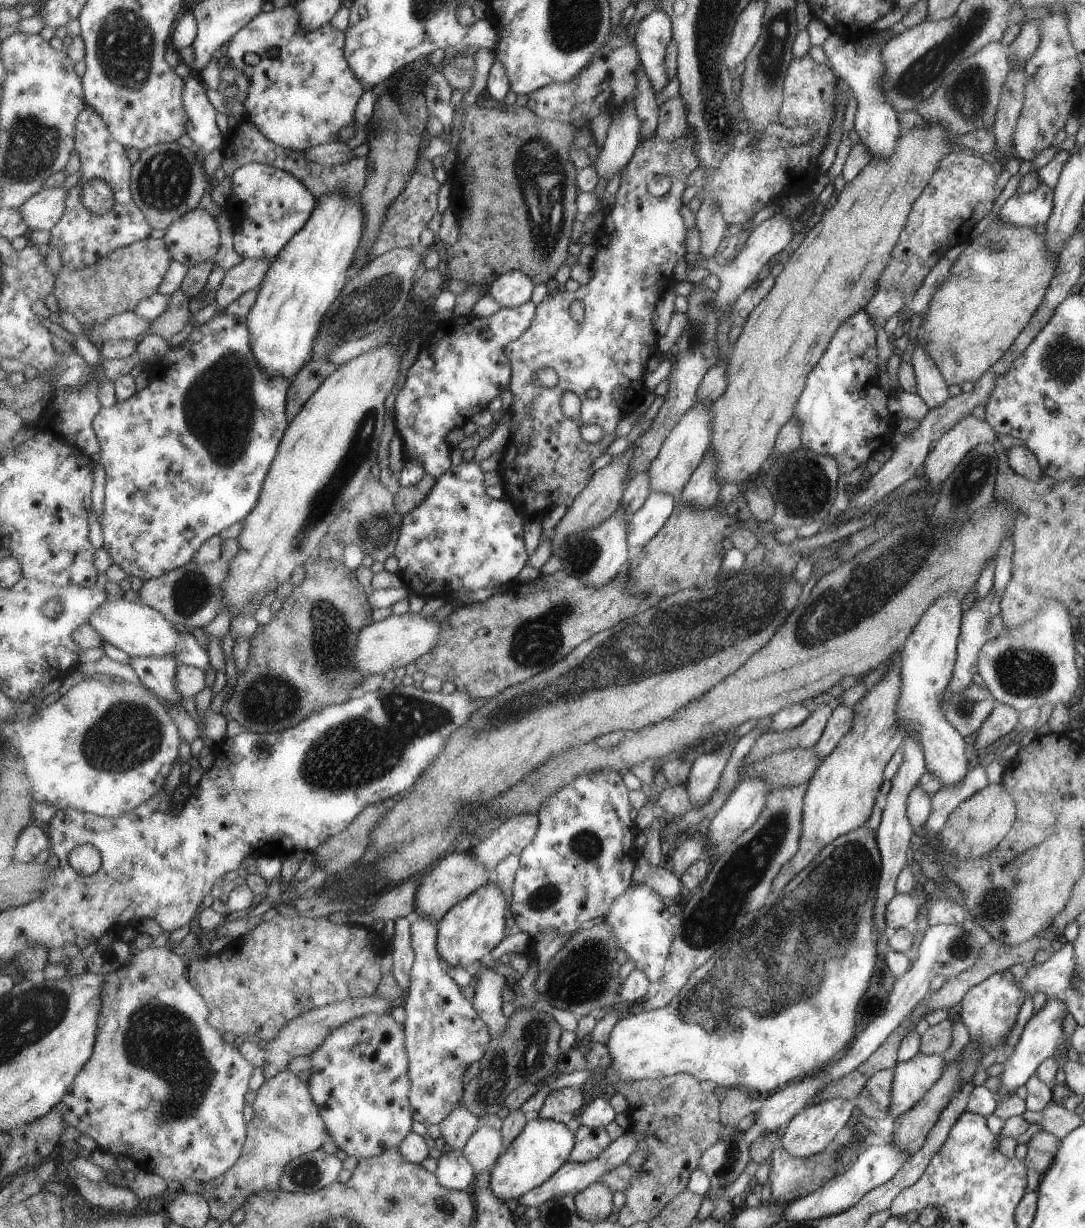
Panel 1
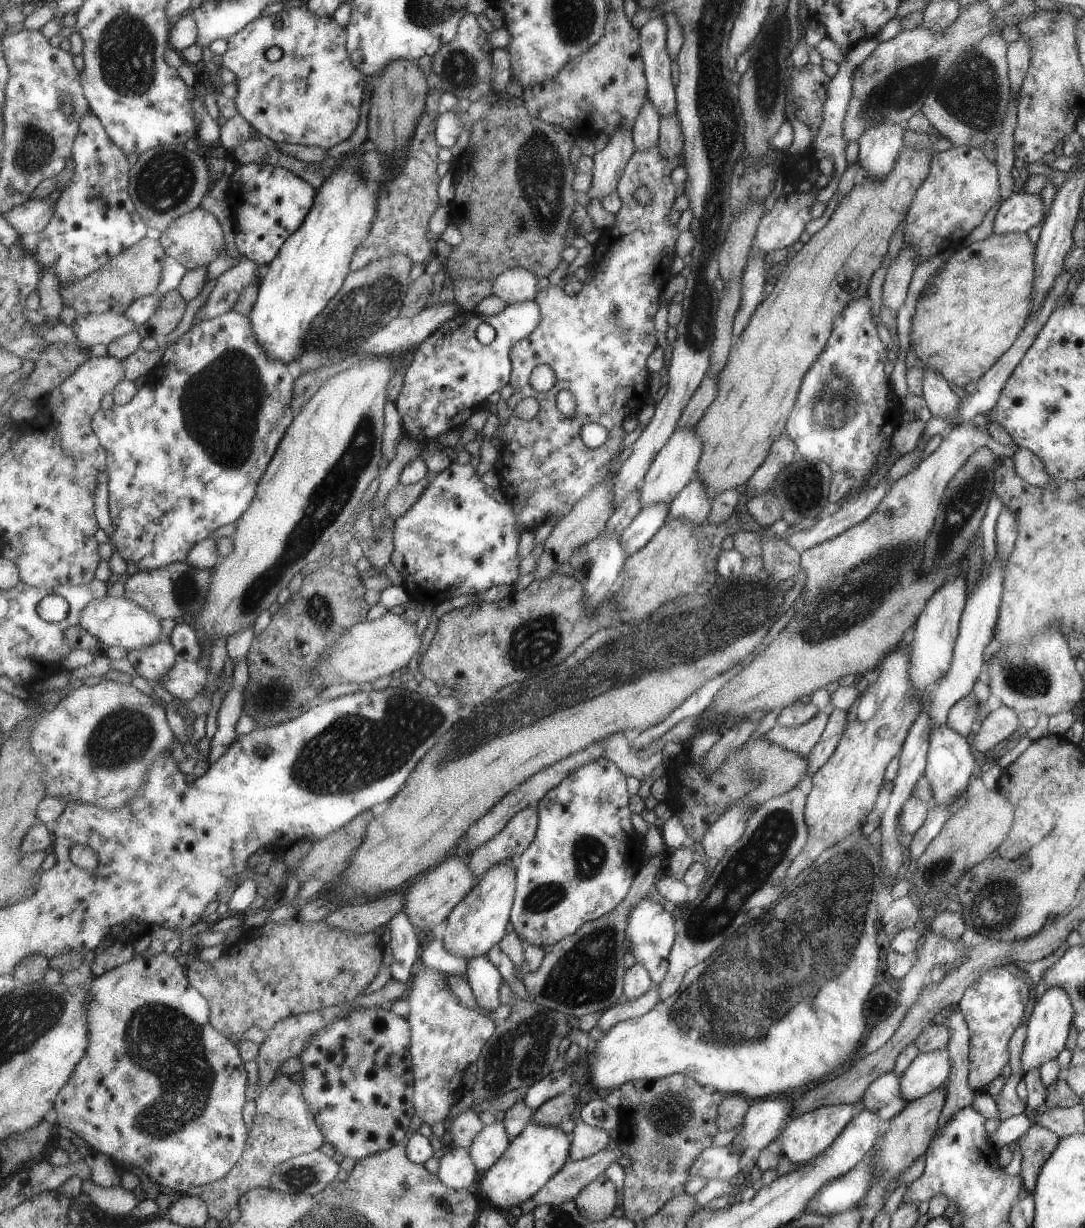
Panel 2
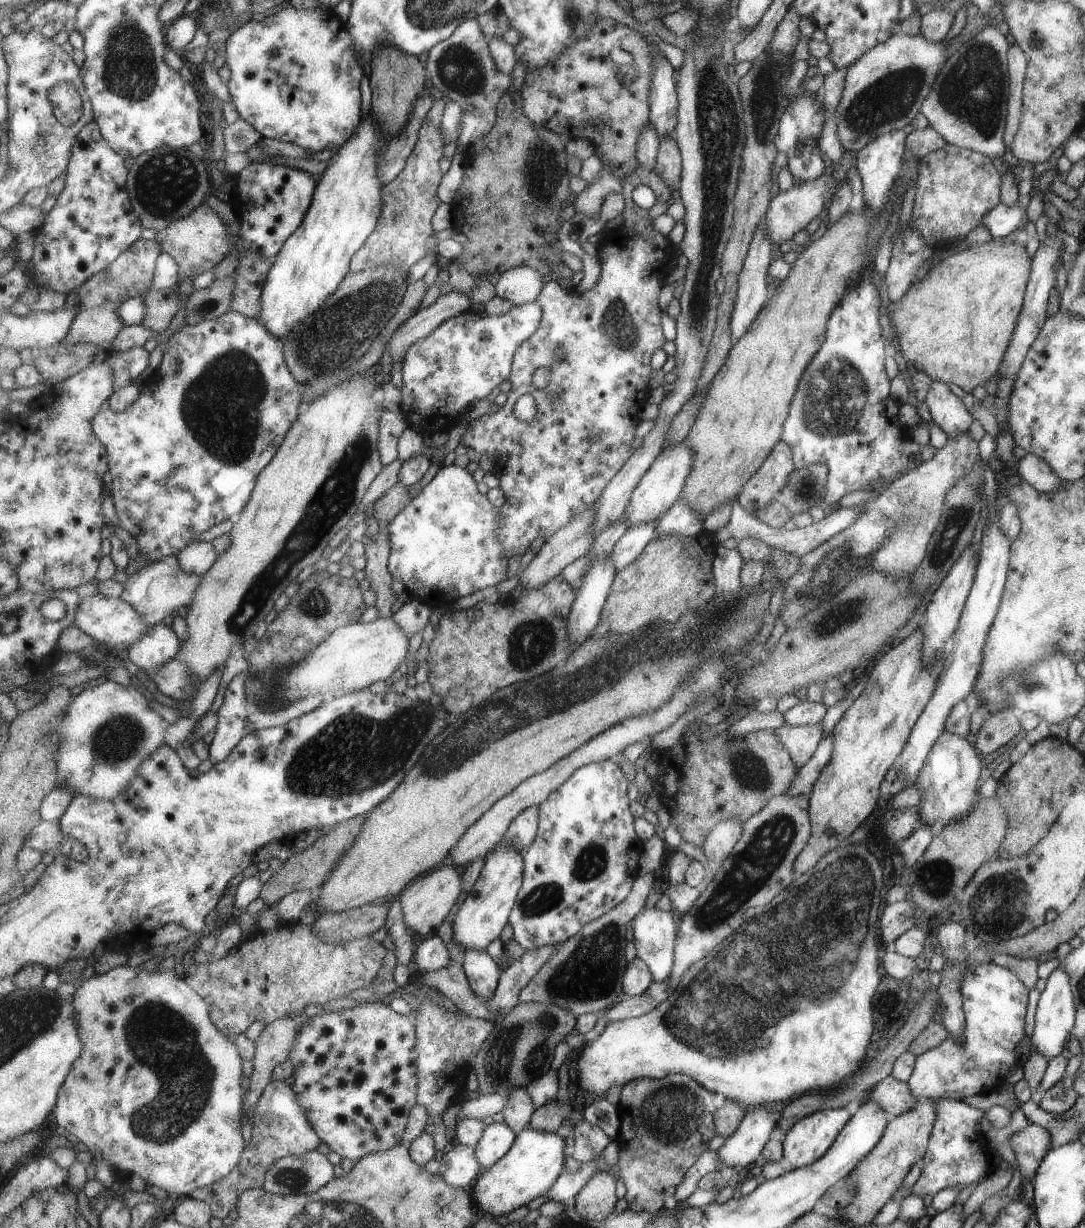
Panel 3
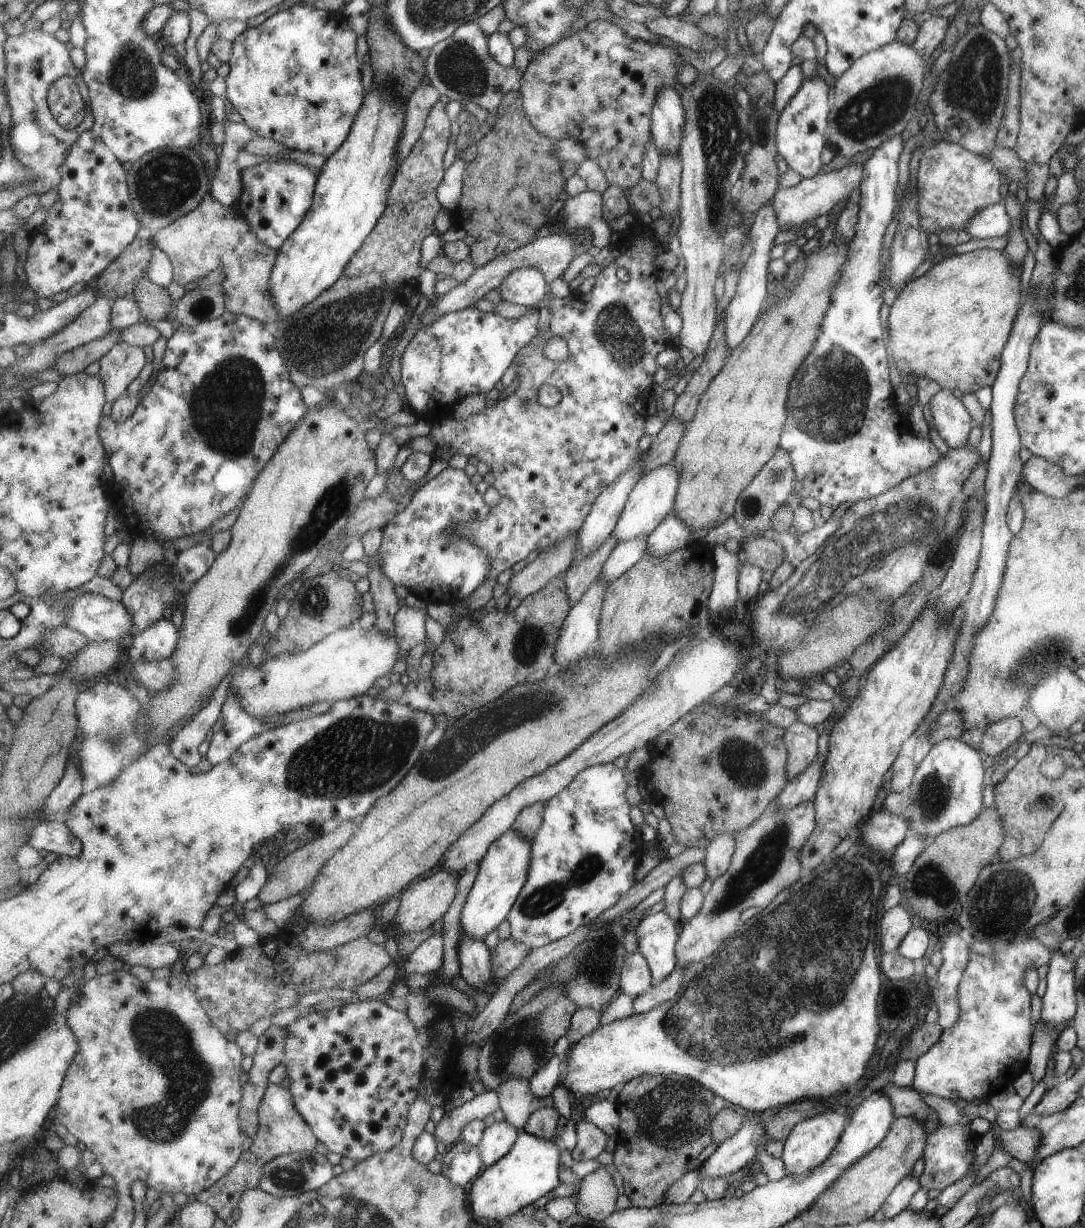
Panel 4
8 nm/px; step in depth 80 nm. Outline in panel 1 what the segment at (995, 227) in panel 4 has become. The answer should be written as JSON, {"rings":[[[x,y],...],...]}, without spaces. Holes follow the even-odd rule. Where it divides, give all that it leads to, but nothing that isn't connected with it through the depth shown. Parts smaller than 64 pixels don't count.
{"rings":[[[1043,182],[1031,192],[1015,194],[1005,200],[995,218],[1018,227],[1045,224],[1052,212],[1053,190]]]}

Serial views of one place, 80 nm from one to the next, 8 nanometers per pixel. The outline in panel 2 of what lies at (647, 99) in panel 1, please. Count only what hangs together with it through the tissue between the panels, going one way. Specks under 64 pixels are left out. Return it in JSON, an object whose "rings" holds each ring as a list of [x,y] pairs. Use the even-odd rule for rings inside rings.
{"rings":[[[648,98],[634,128],[634,143],[637,151],[645,152],[659,146],[661,121],[662,116]]]}

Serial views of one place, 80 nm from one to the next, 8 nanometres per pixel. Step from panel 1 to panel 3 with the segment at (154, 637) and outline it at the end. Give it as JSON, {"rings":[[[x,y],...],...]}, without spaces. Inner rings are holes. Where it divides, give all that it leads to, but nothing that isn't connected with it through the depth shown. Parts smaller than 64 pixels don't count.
{"rings":[[[98,592],[81,602],[74,622],[83,632],[92,636],[99,644],[115,651],[119,648],[129,648],[135,644],[152,627],[140,615],[140,612],[121,597],[113,598]]]}

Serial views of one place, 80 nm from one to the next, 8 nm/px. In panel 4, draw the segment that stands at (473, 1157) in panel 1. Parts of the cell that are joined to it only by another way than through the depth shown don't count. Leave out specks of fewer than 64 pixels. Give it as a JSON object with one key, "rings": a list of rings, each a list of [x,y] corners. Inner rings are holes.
{"rings":[[[507,1119],[503,1122],[494,1122],[489,1126],[478,1145],[484,1167],[491,1167],[507,1156],[521,1134],[522,1130],[515,1128]]]}

